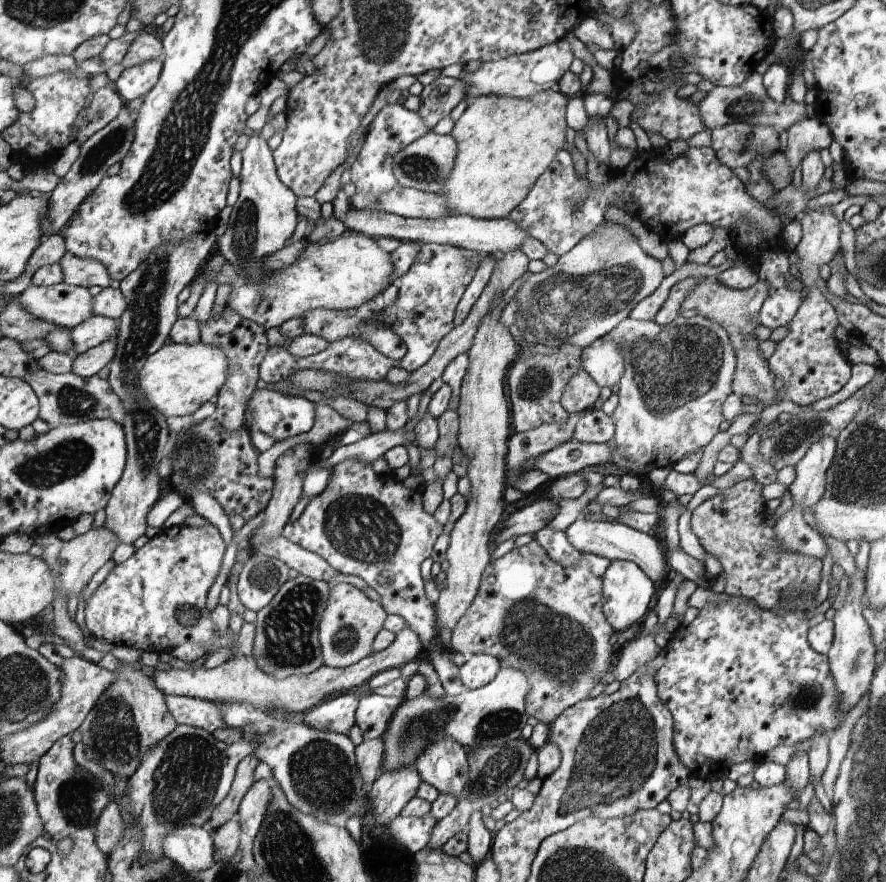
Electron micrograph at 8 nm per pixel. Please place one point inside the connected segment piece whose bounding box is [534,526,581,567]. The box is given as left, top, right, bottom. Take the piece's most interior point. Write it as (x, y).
(556, 544)

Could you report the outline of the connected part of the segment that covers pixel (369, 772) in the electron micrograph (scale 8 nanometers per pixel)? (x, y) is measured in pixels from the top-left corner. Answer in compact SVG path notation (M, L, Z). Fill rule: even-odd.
M364 739L355 746L355 761L359 766L361 777L370 786L382 770L384 754L383 739Z

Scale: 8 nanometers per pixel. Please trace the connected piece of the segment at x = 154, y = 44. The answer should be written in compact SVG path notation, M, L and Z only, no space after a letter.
M147 29L146 32L143 32L136 40L131 42L121 64L124 68L128 68L162 58L163 44L160 35L157 31Z

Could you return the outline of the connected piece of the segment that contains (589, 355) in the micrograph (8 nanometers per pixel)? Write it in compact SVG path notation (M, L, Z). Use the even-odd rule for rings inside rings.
M597 338L581 352L582 368L599 384L611 388L626 372L625 358L621 348L612 340Z

